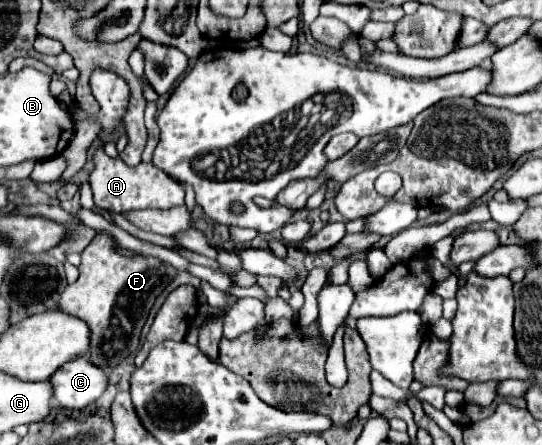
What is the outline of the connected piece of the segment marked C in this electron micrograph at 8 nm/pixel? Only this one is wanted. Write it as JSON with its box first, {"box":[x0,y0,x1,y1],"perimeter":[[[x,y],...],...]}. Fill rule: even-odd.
{"box":[52,358,108,408],"perimeter":[[[76,358],[52,376],[54,400],[64,408],[86,408],[94,404],[108,386],[108,374],[86,358]]]}

